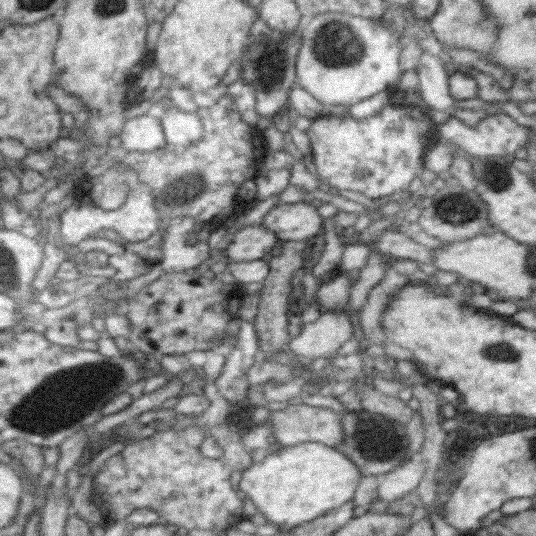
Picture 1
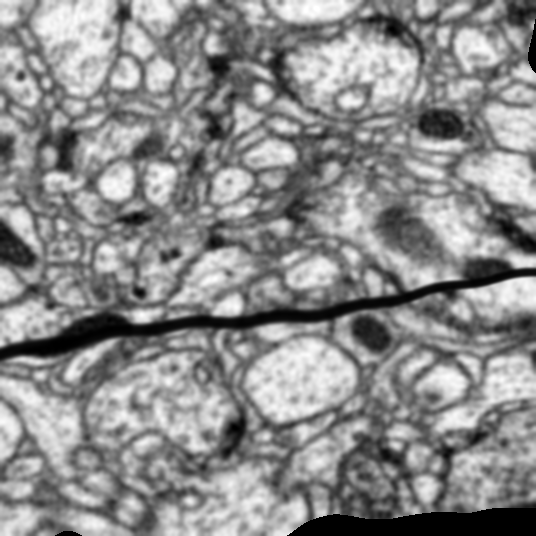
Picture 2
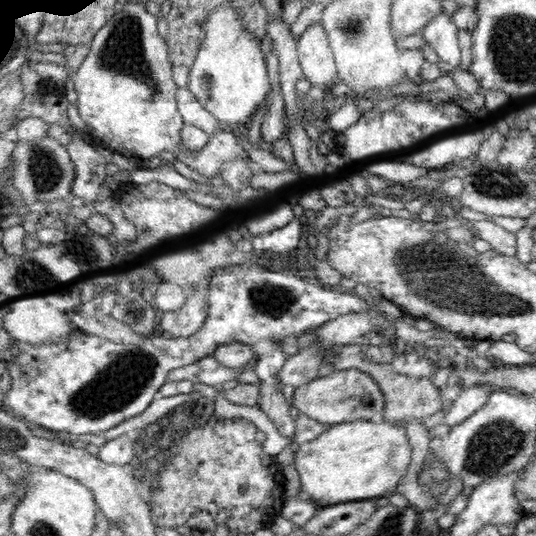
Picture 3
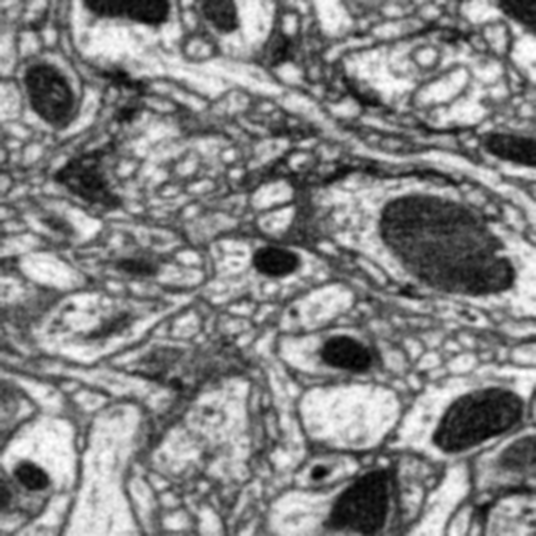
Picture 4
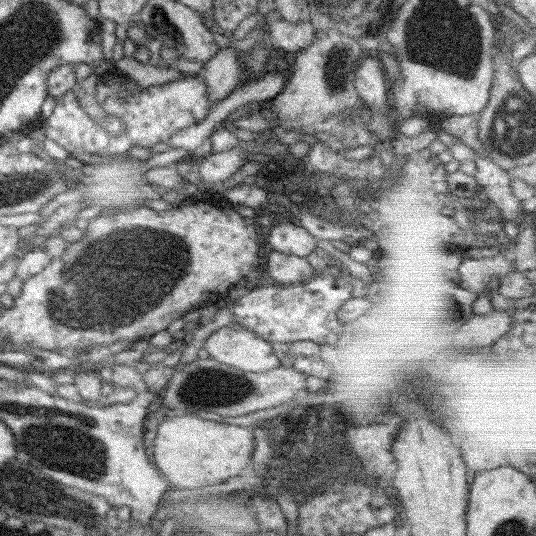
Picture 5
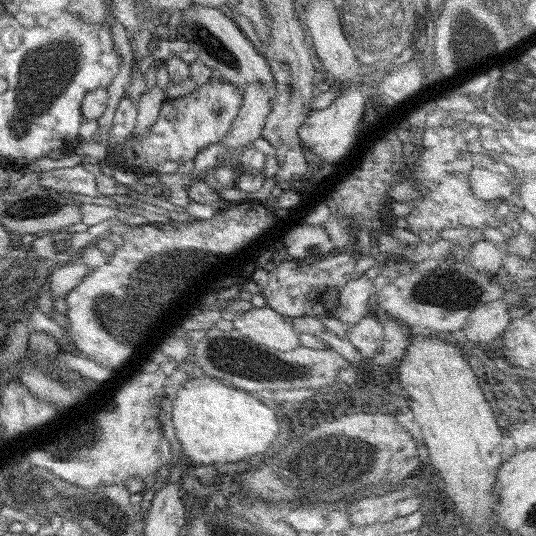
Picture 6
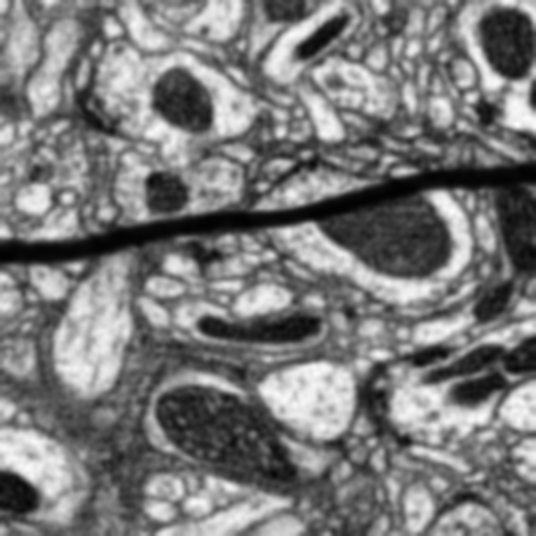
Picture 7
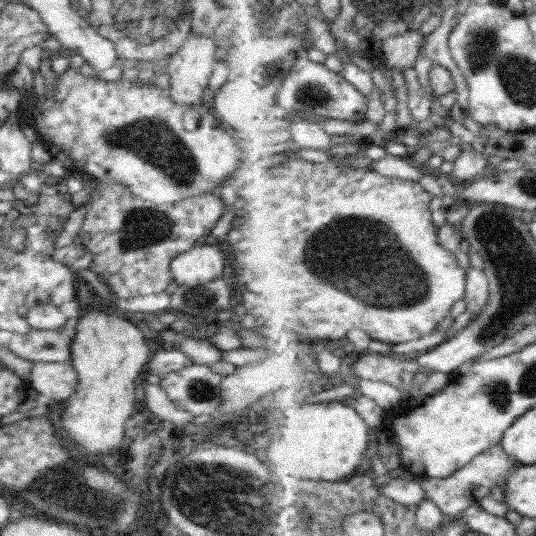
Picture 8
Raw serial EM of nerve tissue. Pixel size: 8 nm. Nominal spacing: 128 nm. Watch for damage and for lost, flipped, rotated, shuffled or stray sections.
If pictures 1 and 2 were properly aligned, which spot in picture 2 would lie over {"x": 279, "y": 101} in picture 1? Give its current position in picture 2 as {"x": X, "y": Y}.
{"x": 246, "y": 26}

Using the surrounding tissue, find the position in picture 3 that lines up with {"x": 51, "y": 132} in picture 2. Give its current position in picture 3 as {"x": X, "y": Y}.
{"x": 98, "y": 175}

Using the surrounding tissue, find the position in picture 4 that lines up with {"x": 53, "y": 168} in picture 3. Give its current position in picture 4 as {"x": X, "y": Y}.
{"x": 60, "y": 105}

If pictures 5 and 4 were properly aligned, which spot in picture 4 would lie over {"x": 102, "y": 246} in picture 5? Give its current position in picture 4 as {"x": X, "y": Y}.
{"x": 456, "y": 210}

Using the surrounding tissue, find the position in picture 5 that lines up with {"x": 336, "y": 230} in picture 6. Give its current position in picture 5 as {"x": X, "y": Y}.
{"x": 325, "y": 265}

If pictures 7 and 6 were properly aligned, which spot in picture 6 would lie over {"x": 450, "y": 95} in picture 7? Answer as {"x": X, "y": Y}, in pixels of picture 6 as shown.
{"x": 105, "y": 126}

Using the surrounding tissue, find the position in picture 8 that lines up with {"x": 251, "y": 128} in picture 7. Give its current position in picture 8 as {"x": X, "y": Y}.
{"x": 228, "y": 157}

